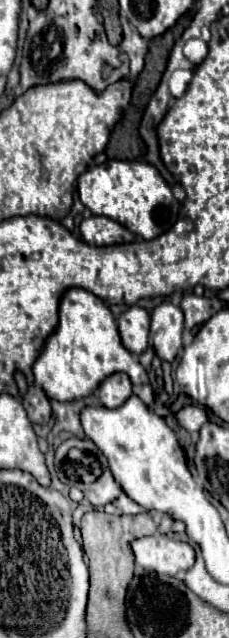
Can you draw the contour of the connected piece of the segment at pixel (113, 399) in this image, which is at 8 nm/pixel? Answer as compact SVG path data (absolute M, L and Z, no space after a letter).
M117 372L109 378L105 378L97 390L99 400L105 408L117 408L131 396L131 382L129 376L123 372Z

